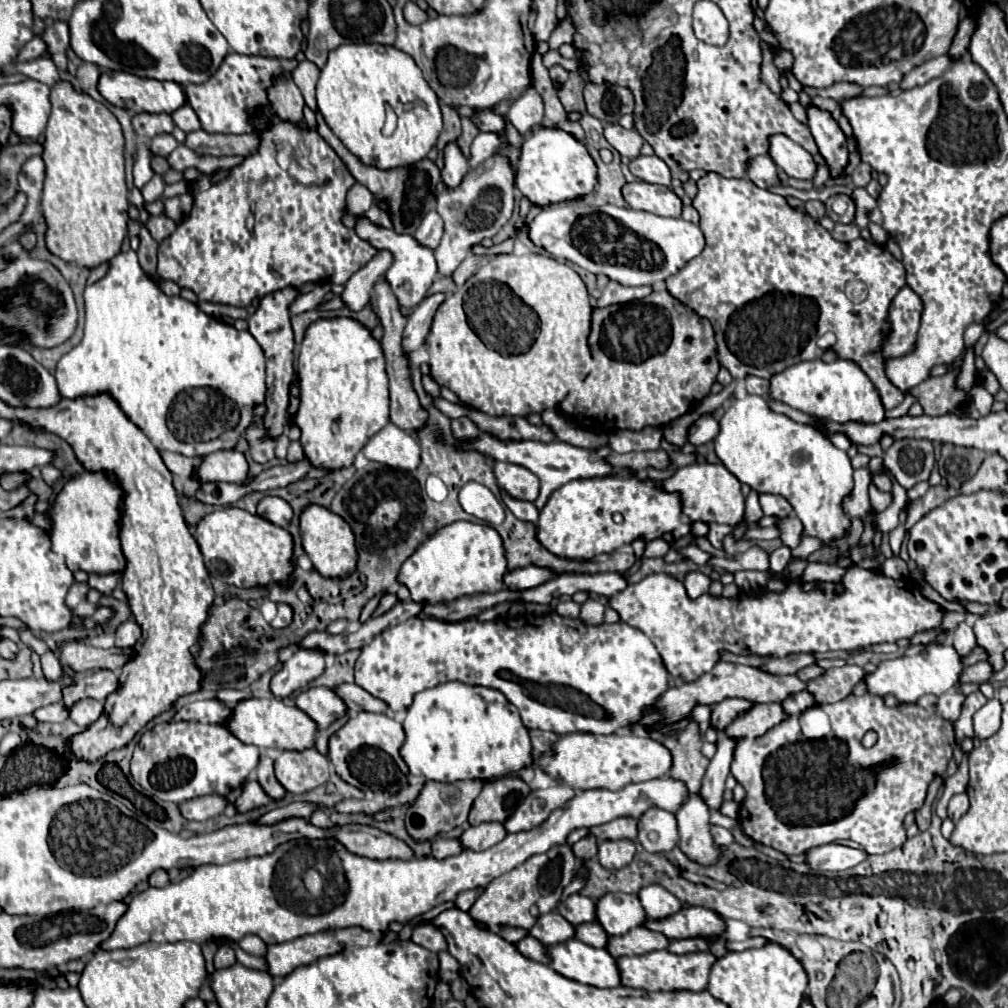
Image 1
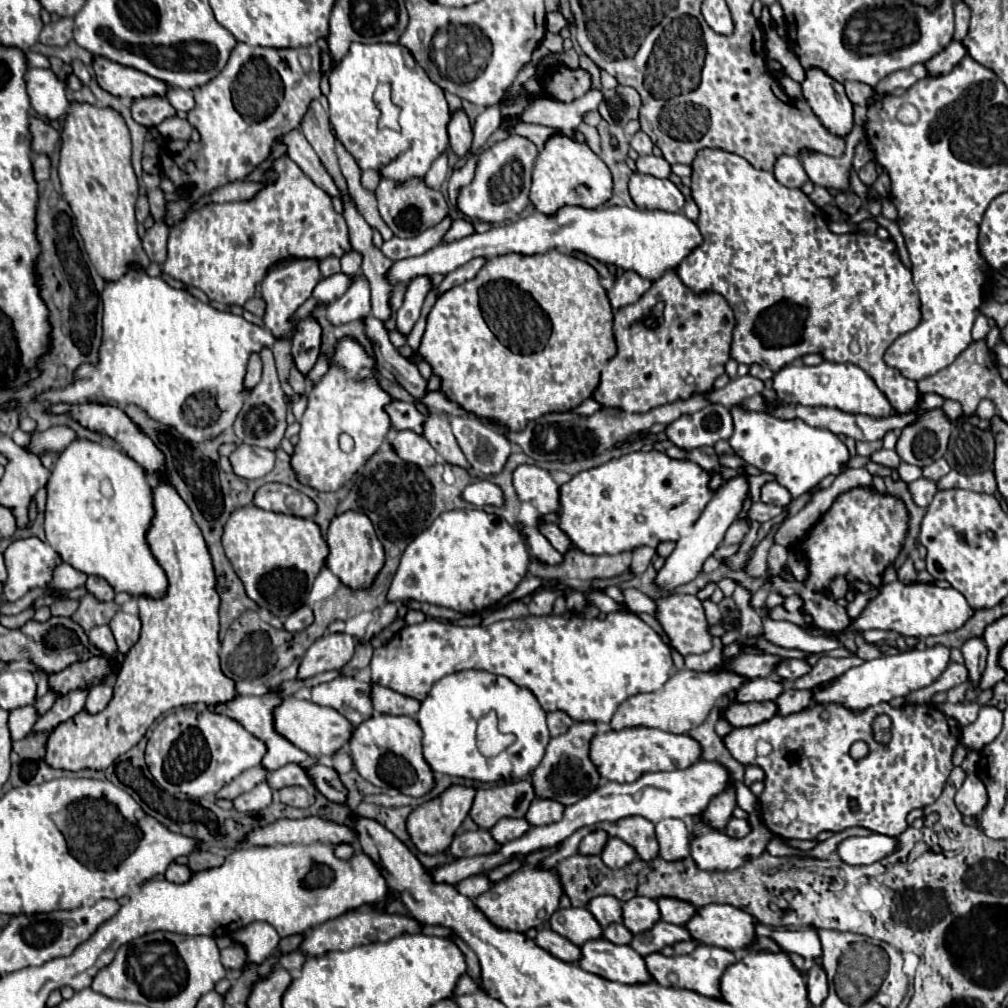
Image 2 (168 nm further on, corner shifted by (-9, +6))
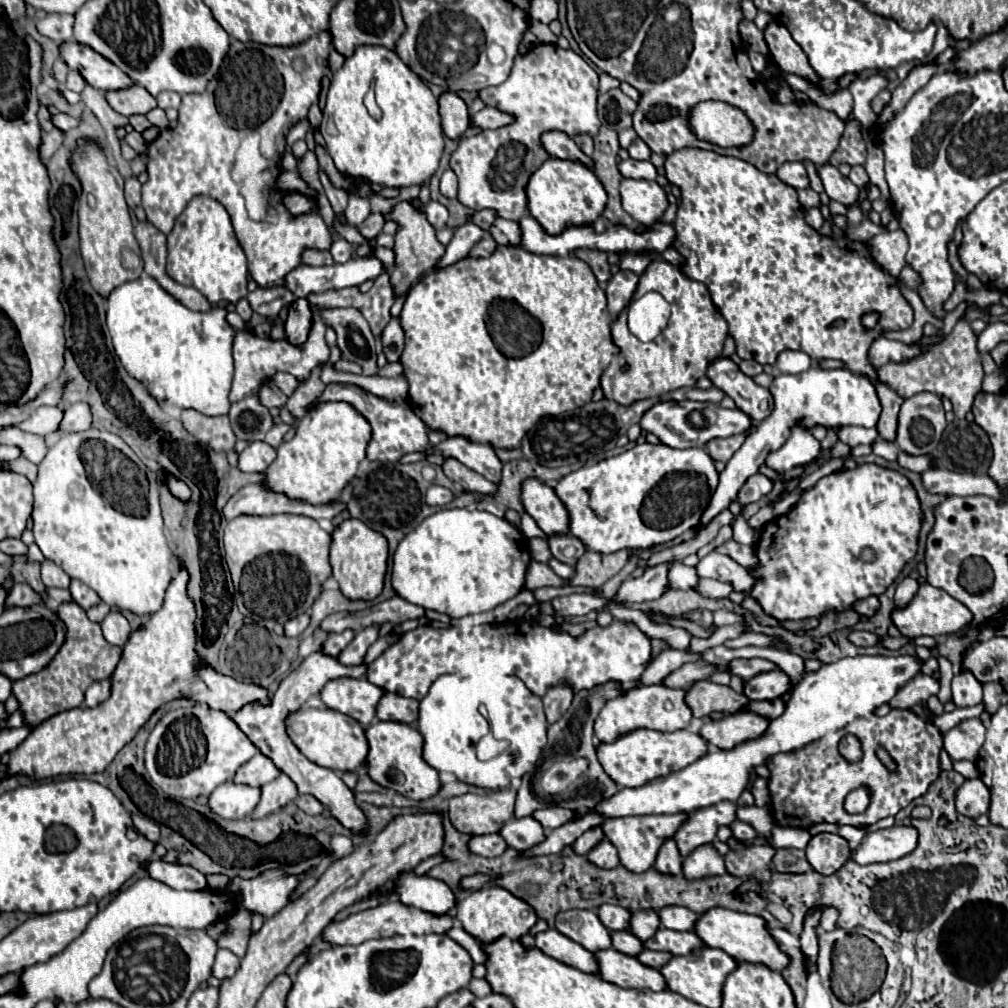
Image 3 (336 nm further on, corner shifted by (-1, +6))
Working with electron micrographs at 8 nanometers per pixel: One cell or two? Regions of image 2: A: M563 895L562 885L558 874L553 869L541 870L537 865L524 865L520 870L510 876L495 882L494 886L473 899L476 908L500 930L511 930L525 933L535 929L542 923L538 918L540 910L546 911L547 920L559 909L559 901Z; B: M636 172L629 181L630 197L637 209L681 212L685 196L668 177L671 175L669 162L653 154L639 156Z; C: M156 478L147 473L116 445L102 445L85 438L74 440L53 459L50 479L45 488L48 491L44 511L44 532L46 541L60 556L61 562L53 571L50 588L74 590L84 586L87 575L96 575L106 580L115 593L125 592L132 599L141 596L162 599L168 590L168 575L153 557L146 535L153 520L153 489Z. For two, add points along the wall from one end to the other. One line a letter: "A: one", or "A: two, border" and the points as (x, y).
A: one
B: two, border (637, 171), (652, 175), (667, 179)
C: two, border (61, 561), (69, 563), (86, 575)

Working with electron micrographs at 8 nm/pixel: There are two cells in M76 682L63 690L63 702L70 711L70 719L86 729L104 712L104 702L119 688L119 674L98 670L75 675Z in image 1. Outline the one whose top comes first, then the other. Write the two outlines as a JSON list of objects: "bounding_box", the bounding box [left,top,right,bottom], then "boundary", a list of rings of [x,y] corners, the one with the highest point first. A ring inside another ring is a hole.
[{"bounding_box":[63,670,119,707],"boundary":[[[111,670],[82,673],[75,677],[75,684],[63,690],[63,702],[67,707],[84,698],[93,698],[104,703],[107,696],[119,688],[119,674]]]},{"bounding_box":[68,698,104,729],"boundary":[[[84,698],[84,700],[74,702],[71,707],[68,707],[68,710],[70,711],[71,721],[75,722],[80,728],[86,729],[103,714],[104,703],[93,698]]]}]

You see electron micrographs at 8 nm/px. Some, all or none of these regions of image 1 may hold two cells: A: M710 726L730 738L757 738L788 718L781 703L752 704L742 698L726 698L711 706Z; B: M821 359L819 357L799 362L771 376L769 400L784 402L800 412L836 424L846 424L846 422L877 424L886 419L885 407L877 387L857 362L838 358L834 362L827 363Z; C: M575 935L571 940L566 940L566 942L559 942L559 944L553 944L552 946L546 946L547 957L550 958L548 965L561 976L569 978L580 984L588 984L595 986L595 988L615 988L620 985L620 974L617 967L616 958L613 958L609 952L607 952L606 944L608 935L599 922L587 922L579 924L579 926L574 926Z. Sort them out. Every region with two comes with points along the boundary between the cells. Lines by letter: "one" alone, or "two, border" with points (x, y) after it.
A: two, border (754, 704), (743, 711), (724, 730), (724, 733)
B: one
C: two, border (574, 937), (594, 947), (605, 949)

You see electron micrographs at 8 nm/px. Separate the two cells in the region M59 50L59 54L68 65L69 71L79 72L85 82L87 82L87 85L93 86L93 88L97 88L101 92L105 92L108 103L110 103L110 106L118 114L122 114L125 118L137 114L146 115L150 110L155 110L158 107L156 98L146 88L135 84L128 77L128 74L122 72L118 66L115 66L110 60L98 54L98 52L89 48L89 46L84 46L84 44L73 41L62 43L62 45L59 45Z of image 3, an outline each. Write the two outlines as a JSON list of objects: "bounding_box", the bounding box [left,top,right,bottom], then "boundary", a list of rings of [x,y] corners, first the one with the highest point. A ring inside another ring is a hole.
[{"bounding_box":[59,41,134,92],"boundary":[[[73,41],[62,43],[59,50],[69,71],[79,72],[87,85],[101,92],[122,90],[134,85],[128,74],[89,46]]]},{"bounding_box":[106,83,158,118],"boundary":[[[135,83],[129,88],[107,92],[106,98],[110,106],[125,118],[137,114],[146,115],[158,107],[156,98],[146,88]]]}]

